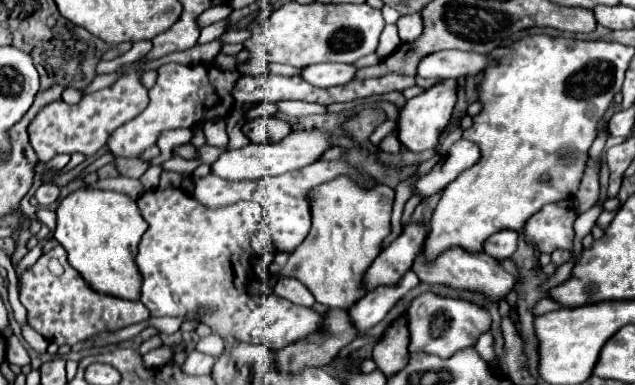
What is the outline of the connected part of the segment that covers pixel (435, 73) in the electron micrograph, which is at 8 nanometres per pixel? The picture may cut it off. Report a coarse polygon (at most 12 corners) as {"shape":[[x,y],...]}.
{"shape":[[442,50],[418,64],[422,78],[460,78],[482,72],[484,54]]}

